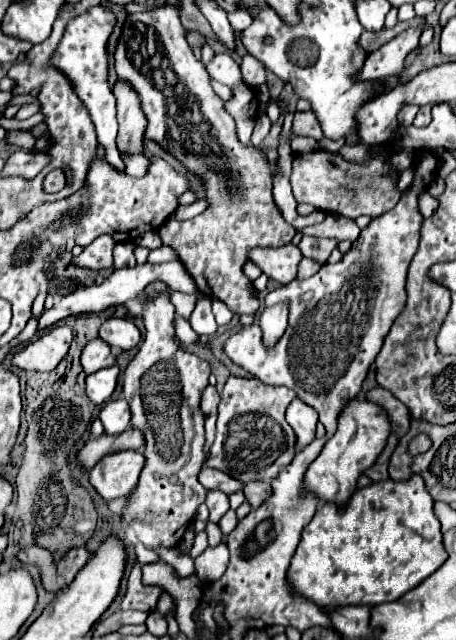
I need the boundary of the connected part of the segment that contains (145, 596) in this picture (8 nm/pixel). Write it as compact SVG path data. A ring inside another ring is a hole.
M133 562L131 574L127 580L127 592L121 598L121 610L143 610L153 612L157 608L157 602L165 594L161 586L147 586L143 584L143 572L139 562Z

